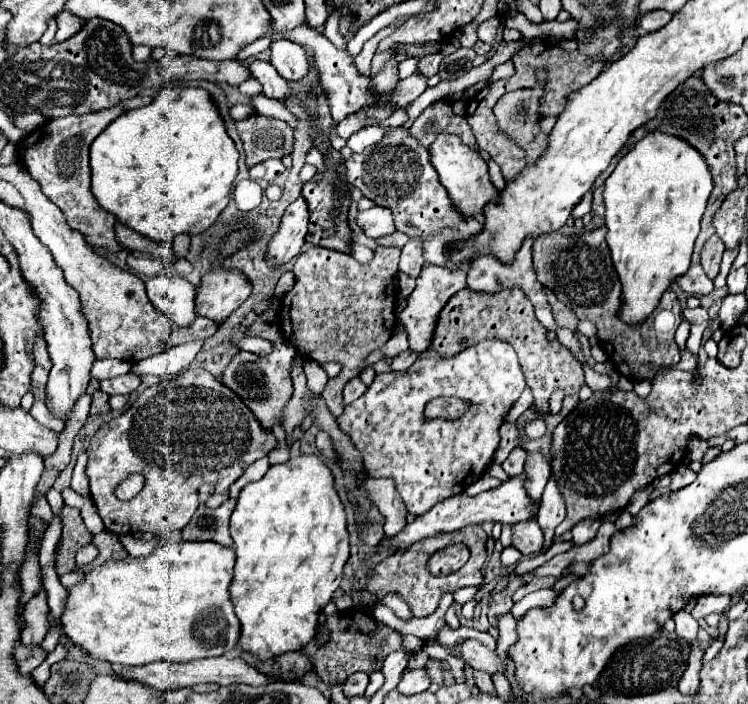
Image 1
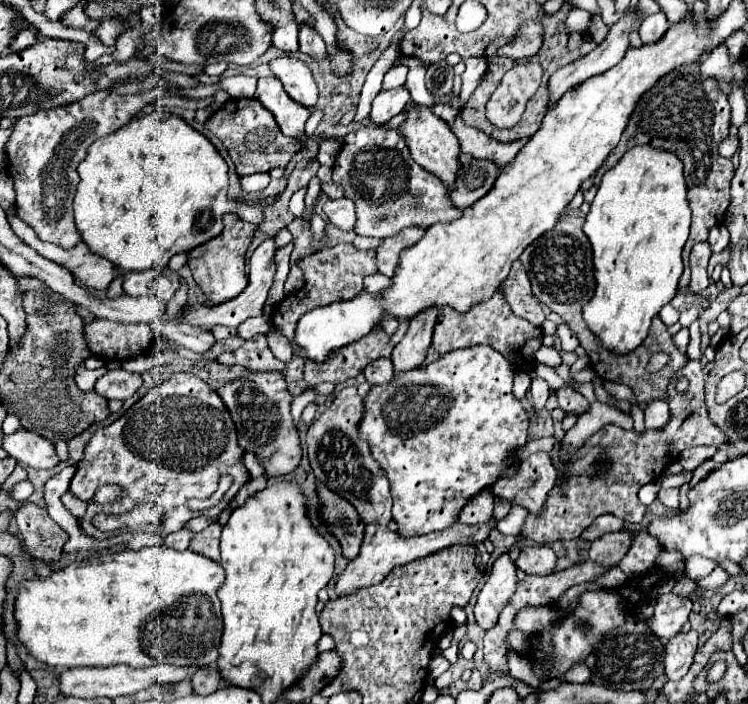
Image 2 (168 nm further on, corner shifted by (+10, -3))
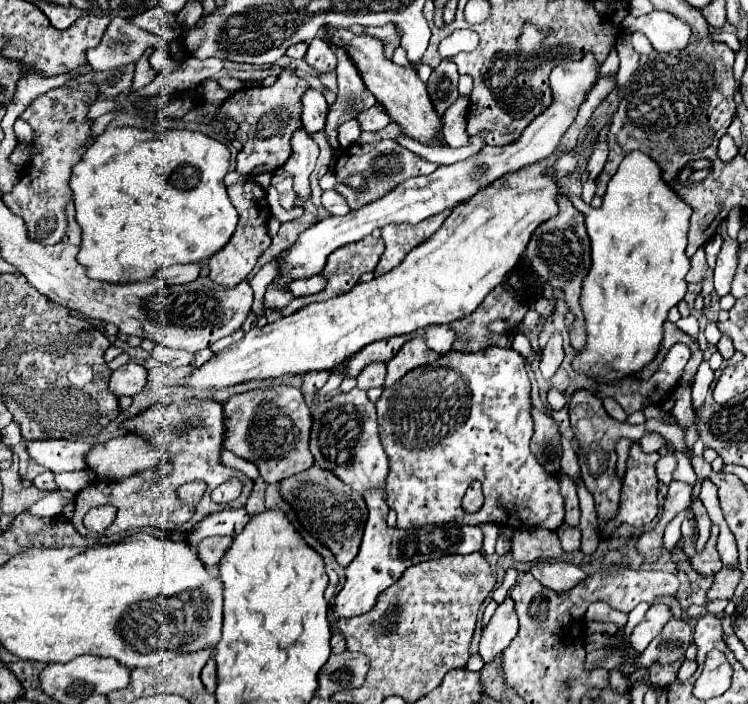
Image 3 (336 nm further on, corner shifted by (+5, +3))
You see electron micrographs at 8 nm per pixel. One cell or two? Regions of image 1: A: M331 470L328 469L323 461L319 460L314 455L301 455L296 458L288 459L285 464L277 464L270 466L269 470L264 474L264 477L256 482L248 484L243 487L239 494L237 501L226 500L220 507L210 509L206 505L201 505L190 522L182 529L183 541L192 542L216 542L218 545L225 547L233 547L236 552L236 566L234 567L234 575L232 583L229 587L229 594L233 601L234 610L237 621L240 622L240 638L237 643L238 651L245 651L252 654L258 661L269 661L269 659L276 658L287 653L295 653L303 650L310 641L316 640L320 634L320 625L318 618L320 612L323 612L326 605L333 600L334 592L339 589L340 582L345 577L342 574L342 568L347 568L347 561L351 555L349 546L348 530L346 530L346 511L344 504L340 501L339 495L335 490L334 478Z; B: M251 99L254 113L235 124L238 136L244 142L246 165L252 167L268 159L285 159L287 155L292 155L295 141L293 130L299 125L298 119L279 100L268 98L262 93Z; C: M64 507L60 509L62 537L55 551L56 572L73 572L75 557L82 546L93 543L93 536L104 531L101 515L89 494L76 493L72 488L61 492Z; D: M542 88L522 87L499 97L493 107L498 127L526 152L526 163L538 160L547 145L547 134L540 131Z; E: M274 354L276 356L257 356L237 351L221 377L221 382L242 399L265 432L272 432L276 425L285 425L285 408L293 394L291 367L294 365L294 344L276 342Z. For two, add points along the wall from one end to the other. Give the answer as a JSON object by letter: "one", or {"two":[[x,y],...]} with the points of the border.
{"A":{"two":[[237,501],[228,520],[228,530],[233,546]]},"B":{"two":[[254,113],[258,112],[281,119],[293,129]]},"C":{"two":[[64,505],[74,506],[79,511],[85,527],[93,535]]},"D":"one","E":"one"}

